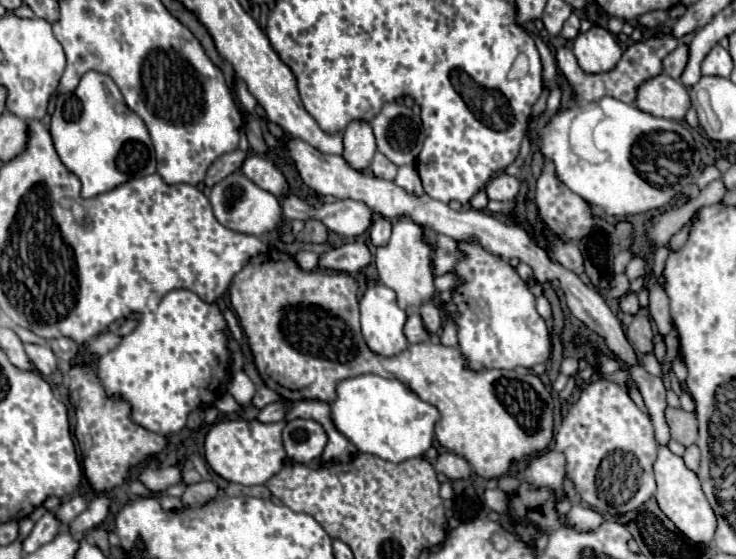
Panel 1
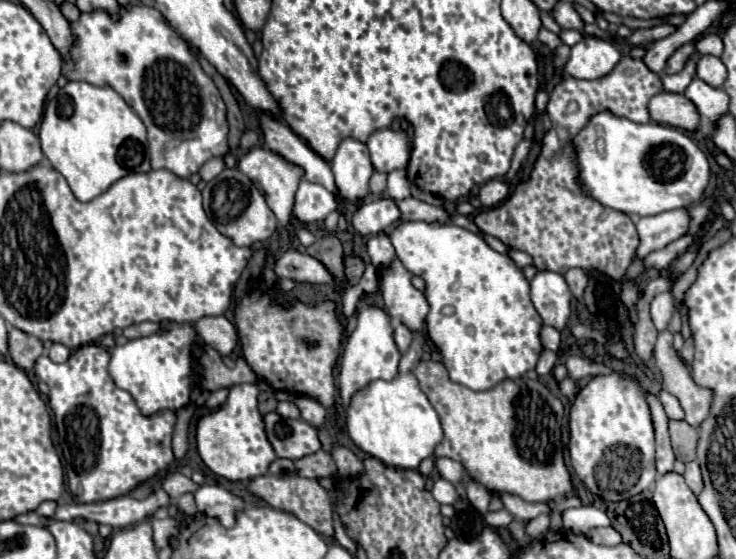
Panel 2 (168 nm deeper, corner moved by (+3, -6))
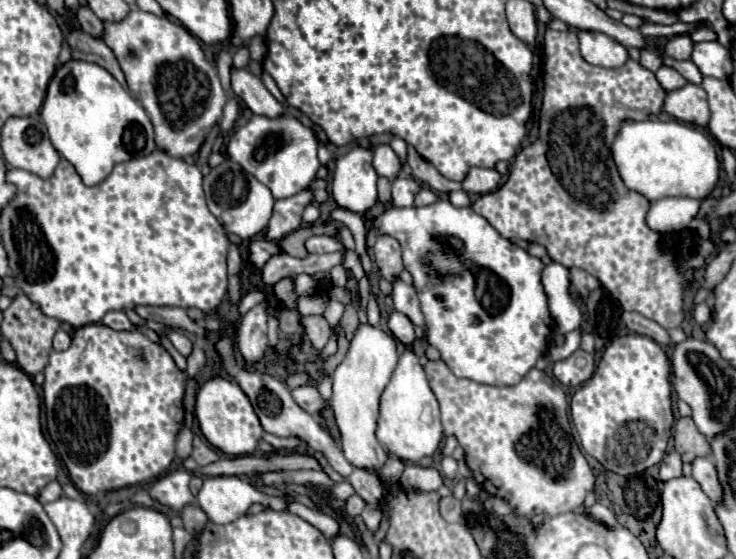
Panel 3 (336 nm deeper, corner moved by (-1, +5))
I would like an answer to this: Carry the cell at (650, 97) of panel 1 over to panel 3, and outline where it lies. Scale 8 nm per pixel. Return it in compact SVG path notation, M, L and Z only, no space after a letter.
M686 84L684 88L678 88L666 96L664 110L674 116L680 122L692 124L692 126L706 126L710 120L710 108L708 108L708 96L702 86L698 84Z

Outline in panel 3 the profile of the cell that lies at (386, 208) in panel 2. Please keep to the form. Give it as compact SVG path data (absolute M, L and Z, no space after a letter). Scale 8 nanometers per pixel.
M396 178L392 182L392 204L398 208L412 206L418 192L420 184L414 178Z

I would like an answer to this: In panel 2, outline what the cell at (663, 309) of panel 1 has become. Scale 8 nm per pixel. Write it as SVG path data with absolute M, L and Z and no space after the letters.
M660 331L658 341L654 347L654 359L658 369L664 377L664 389L678 397L682 409L686 411L686 421L694 427L698 427L704 421L704 415L708 415L712 395L704 391L702 387L696 387L690 369L682 363L678 353L672 347L672 333Z

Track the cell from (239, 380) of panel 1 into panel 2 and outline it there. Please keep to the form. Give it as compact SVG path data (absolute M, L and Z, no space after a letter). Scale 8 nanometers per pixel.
M260 381L258 385L246 385L246 383L234 385L230 387L226 403L198 421L198 431L196 431L198 453L210 471L228 481L246 481L246 479L250 481L262 477L268 473L270 465L278 459L266 437L264 419L258 411L258 393L262 389L270 387L264 381Z

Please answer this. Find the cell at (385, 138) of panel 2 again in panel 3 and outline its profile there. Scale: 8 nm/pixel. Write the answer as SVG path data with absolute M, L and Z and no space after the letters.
M388 144L374 148L374 170L378 176L388 178L390 182L402 174L400 158L396 156L396 152Z

